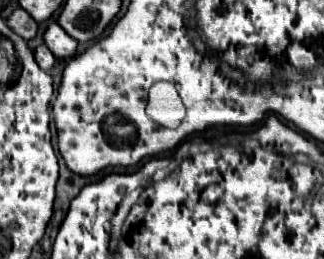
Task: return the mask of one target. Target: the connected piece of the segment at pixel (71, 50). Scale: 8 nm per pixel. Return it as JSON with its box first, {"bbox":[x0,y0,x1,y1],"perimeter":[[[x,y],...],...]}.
{"bbox":[45,24,79,58],"perimeter":[[[49,24],[47,32],[45,32],[45,44],[51,48],[51,52],[57,58],[71,58],[77,54],[77,46],[79,42],[73,40],[71,36],[67,36],[67,32],[59,26],[59,24]]]}

